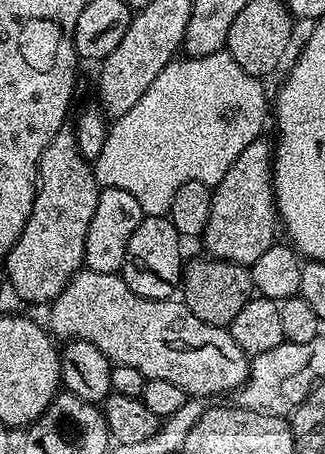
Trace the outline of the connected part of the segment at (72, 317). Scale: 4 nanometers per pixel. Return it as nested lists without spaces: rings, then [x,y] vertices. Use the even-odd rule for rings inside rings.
[[[82,270],[67,282],[67,286],[48,305],[49,324],[47,328],[54,337],[62,341],[82,340],[91,342],[91,346],[99,346],[103,354],[113,364],[132,366],[139,370],[146,380],[163,378],[163,382],[172,382],[179,386],[186,397],[210,398],[221,396],[224,392],[236,393],[249,376],[250,355],[235,342],[228,328],[211,326],[207,322],[199,322],[191,310],[177,298],[167,300],[152,300],[143,298],[127,286],[127,282],[118,273],[99,274]]]

